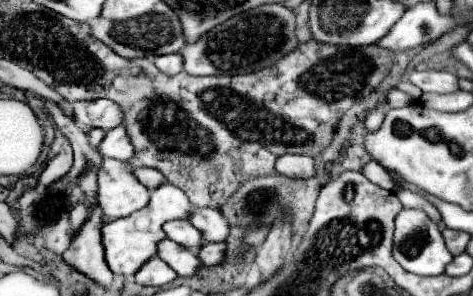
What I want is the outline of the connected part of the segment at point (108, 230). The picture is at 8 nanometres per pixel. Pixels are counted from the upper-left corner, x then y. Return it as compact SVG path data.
M164 183L160 185L160 189L152 191L150 203L144 209L140 209L138 213L132 213L130 217L116 219L114 223L106 223L102 227L102 245L106 249L106 263L112 269L112 273L134 275L148 261L148 257L156 255L158 243L166 239L162 225L172 219L188 219L192 209L194 209L192 203L178 187Z

